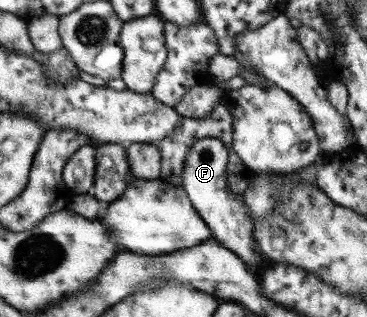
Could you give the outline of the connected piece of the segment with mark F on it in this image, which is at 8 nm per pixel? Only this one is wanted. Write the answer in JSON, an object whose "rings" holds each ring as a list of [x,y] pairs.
{"rings":[[[202,138],[192,144],[183,159],[183,170],[181,171],[181,187],[188,196],[192,208],[204,221],[210,230],[212,238],[221,247],[232,251],[238,256],[250,271],[256,276],[263,271],[254,269],[260,267],[262,259],[260,254],[252,251],[252,233],[254,224],[250,220],[250,214],[242,203],[241,194],[232,191],[226,179],[226,147],[218,138]]]}

